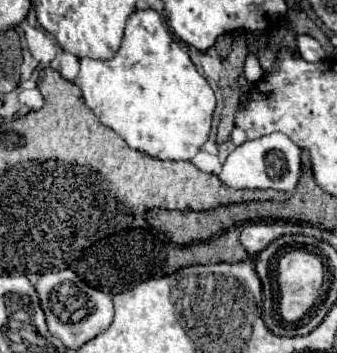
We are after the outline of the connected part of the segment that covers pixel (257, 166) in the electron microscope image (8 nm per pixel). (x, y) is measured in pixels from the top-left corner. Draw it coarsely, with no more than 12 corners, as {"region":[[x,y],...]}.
{"region":[[284,134],[246,140],[218,178],[294,192],[300,148]]}

